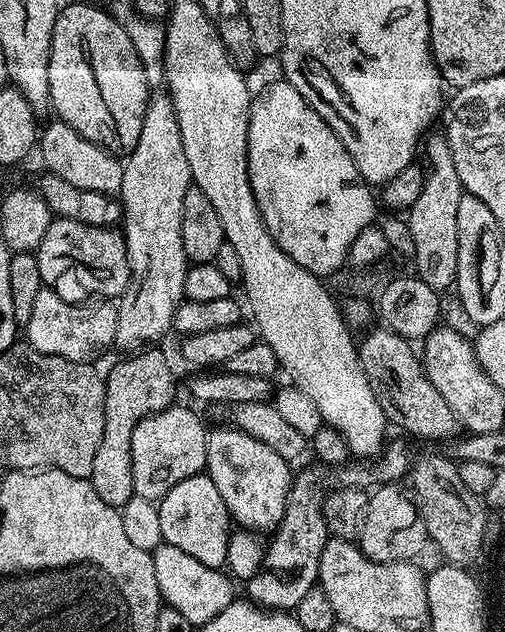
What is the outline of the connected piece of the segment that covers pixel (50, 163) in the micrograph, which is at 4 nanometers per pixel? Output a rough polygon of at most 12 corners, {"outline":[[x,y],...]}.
{"outline":[[52,119],[38,137],[47,172],[105,195],[120,192],[121,158]]}

